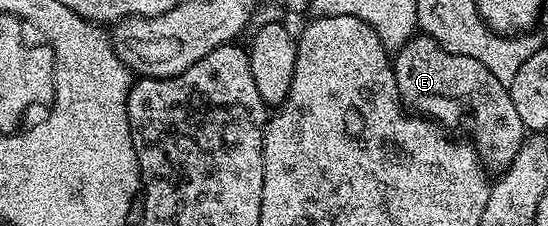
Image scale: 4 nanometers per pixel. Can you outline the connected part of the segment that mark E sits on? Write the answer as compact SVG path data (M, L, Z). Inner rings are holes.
M420 32L409 38L392 59L399 96L412 113L436 120L450 131L466 130L490 171L503 172L509 167L524 144L527 131L523 120L519 120L519 112L515 112L515 104L511 104L506 83L495 80L479 60L447 52L436 40Z

